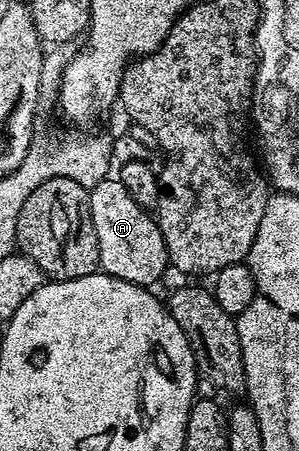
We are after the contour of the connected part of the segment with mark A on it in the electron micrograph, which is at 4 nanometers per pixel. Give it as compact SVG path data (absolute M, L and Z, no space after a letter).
M119 179L100 181L89 190L88 224L97 240L96 258L100 268L127 283L146 287L153 284L170 268L167 247L154 214L139 207Z

